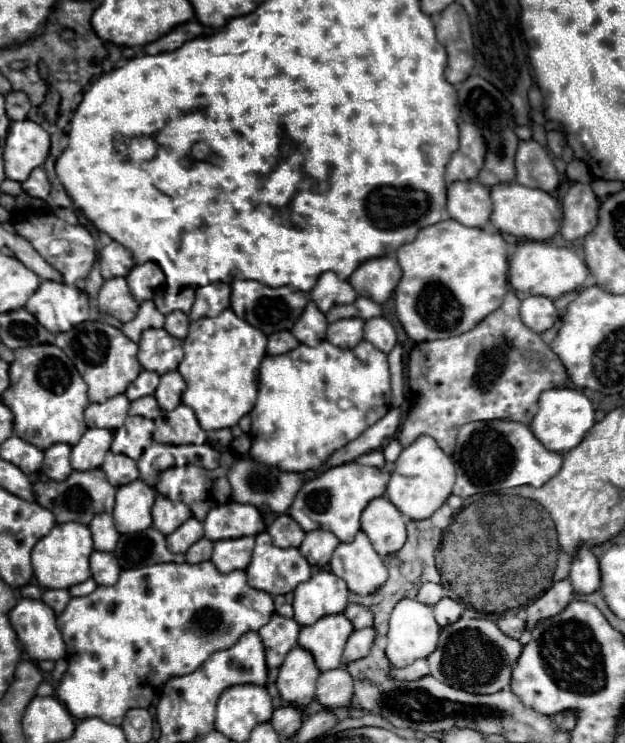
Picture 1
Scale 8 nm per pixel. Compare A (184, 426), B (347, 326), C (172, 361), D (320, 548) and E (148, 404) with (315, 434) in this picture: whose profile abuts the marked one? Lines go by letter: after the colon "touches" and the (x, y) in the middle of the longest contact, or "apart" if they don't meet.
A: apart
B: touches (341, 346)
C: apart
D: apart
E: apart

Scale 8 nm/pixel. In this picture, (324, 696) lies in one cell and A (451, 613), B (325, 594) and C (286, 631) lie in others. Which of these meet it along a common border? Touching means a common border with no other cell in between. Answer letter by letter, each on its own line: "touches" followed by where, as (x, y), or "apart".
A: apart
B: apart
C: apart

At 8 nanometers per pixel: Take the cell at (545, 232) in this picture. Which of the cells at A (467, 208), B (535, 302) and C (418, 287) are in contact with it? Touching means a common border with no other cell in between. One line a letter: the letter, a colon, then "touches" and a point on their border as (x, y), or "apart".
A: touches (491, 207)
B: apart
C: touches (499, 231)

